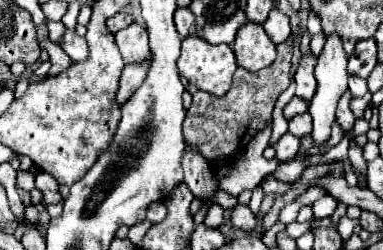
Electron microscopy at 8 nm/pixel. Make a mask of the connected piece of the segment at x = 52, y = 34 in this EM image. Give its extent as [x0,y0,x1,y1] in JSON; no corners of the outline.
[47,19,65,44]

